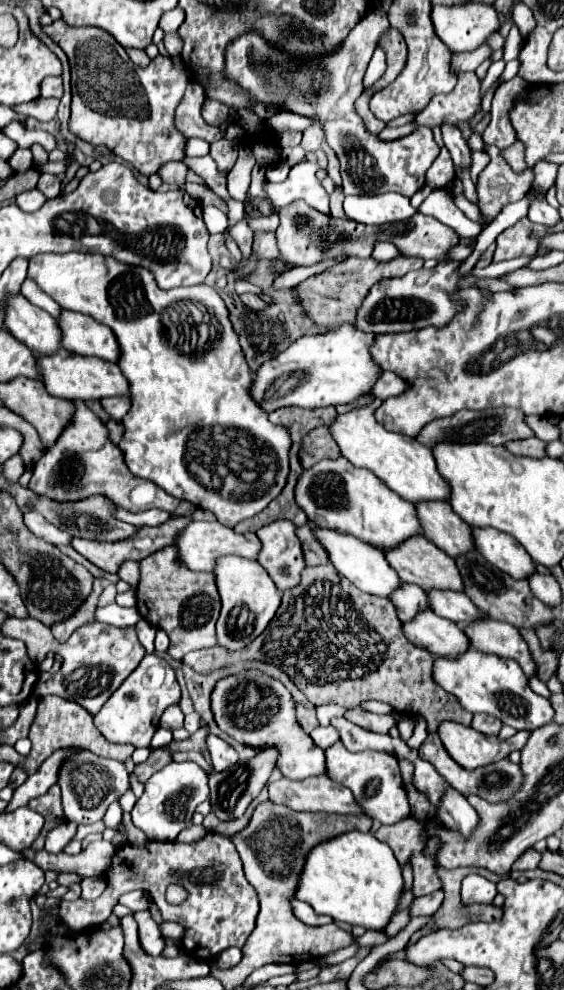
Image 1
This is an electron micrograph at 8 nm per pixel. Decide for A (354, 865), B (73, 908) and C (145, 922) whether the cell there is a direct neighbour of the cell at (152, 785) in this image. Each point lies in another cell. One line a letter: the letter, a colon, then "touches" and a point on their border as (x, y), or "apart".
A: apart
B: touches (162, 840)
C: apart

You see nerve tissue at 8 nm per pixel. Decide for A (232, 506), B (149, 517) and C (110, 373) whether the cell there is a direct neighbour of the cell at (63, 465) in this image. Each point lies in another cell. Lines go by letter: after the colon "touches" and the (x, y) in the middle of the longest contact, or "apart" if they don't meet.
A: touches (124, 459)
B: touches (117, 503)
C: touches (77, 398)

